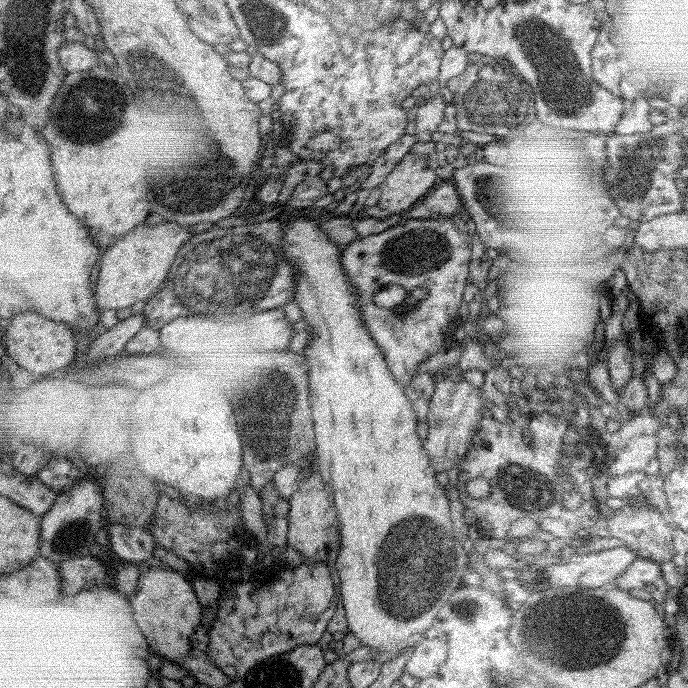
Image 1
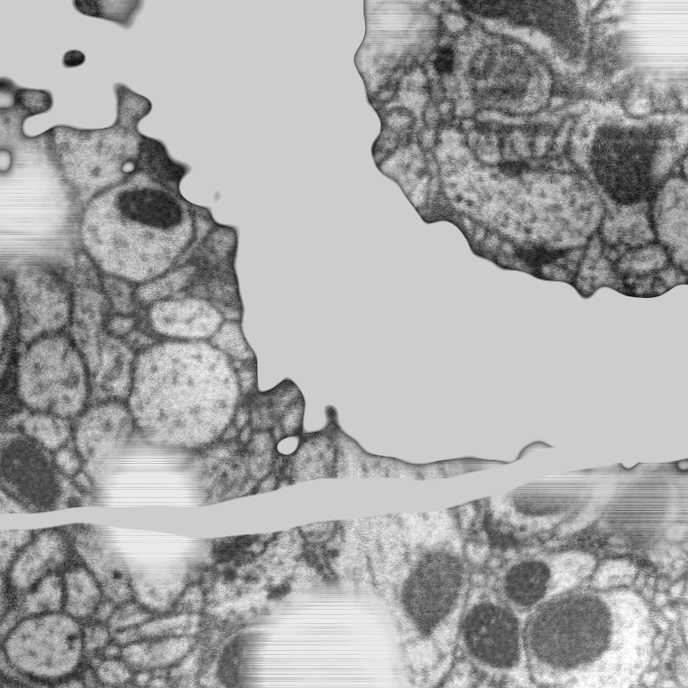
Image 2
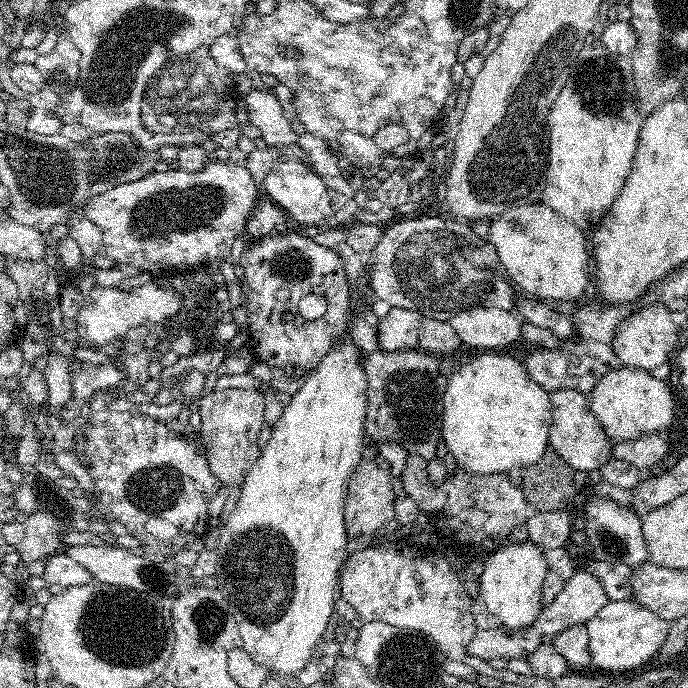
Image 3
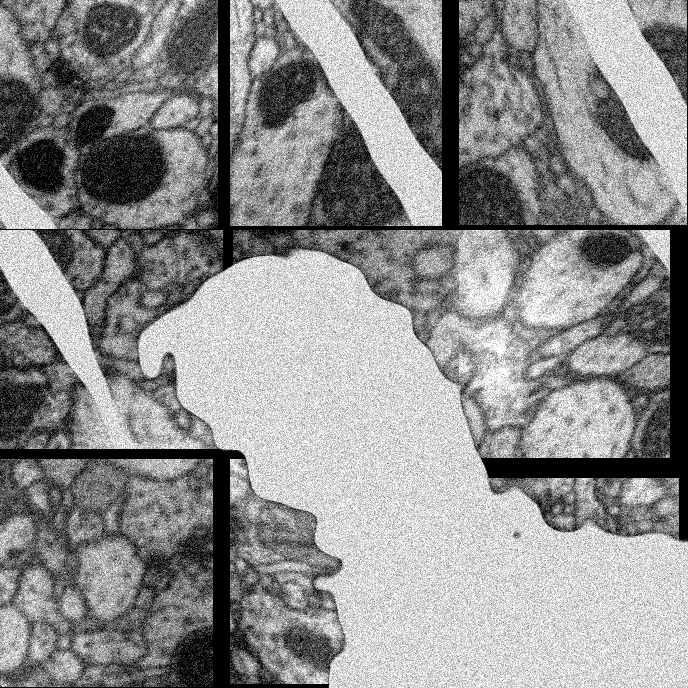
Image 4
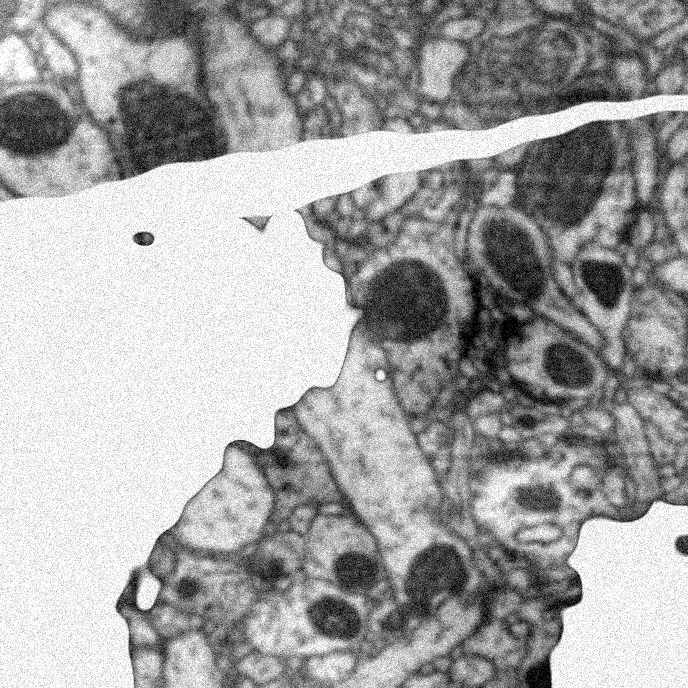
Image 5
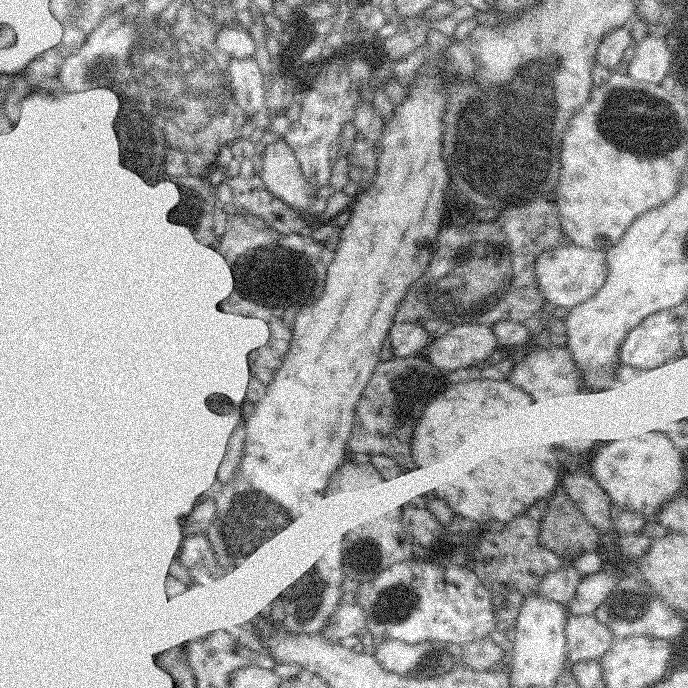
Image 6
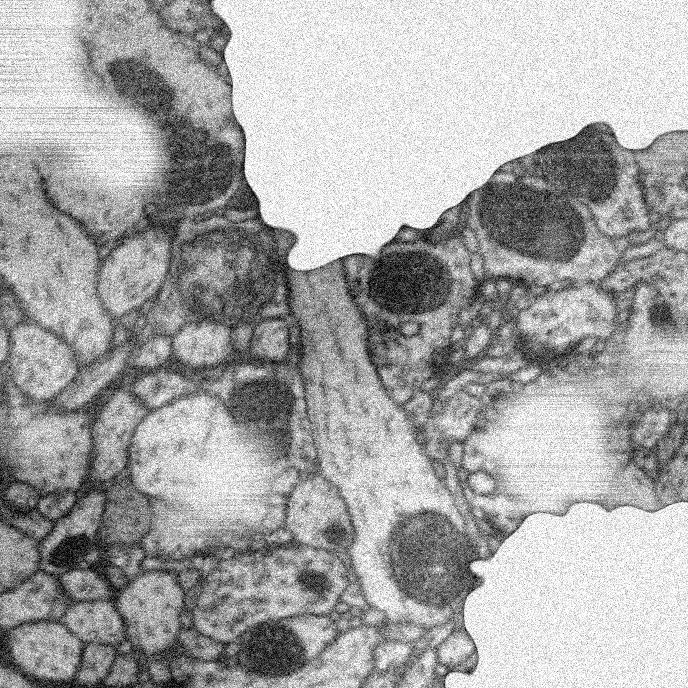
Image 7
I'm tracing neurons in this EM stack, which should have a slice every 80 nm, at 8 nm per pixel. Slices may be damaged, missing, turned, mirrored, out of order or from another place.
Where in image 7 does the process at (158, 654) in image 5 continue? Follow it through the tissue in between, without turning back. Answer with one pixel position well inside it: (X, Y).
(95, 621)

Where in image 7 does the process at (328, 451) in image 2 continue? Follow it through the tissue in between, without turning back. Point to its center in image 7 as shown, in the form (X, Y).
(317, 516)

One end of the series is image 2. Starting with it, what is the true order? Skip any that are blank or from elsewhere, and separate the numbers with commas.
2, 4, 3, 1, 7, 6, 5

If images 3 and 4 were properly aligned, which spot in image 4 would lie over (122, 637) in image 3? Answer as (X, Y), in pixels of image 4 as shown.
(124, 179)

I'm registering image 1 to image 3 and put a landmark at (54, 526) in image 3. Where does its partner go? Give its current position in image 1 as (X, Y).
(639, 532)

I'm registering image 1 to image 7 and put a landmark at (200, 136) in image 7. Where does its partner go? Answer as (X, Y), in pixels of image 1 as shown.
(211, 148)

